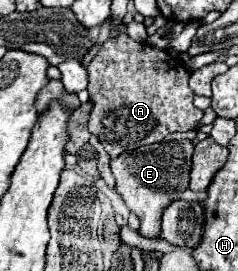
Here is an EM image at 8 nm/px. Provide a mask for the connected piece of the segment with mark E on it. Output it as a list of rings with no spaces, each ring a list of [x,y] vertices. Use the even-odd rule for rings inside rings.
[[[177,140],[177,142],[157,142],[151,146],[141,146],[131,152],[123,152],[117,158],[111,158],[111,172],[117,180],[117,192],[125,200],[127,208],[139,216],[143,236],[155,238],[159,236],[159,218],[163,210],[189,186],[189,170],[191,170],[193,142]]]

